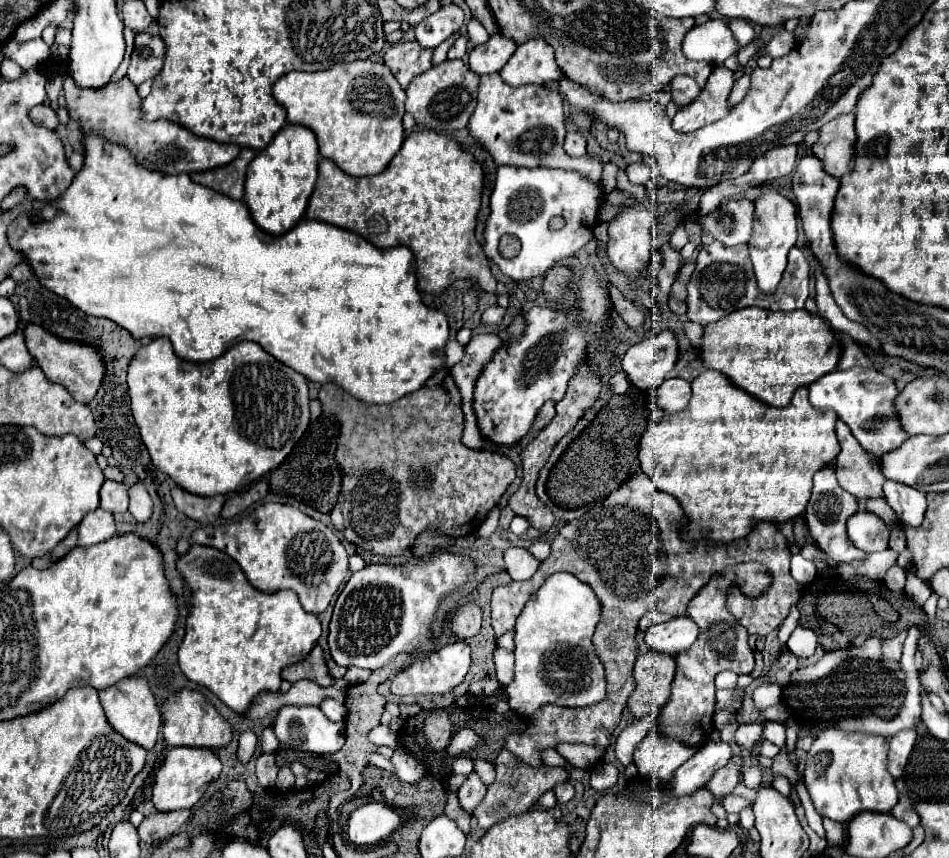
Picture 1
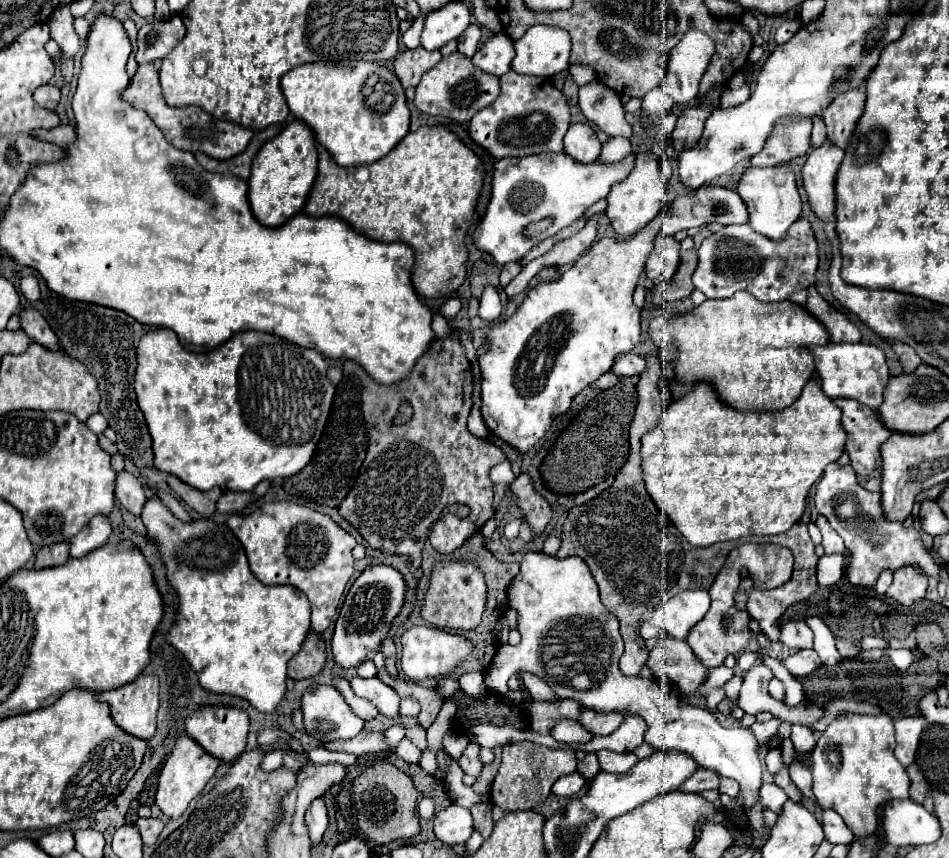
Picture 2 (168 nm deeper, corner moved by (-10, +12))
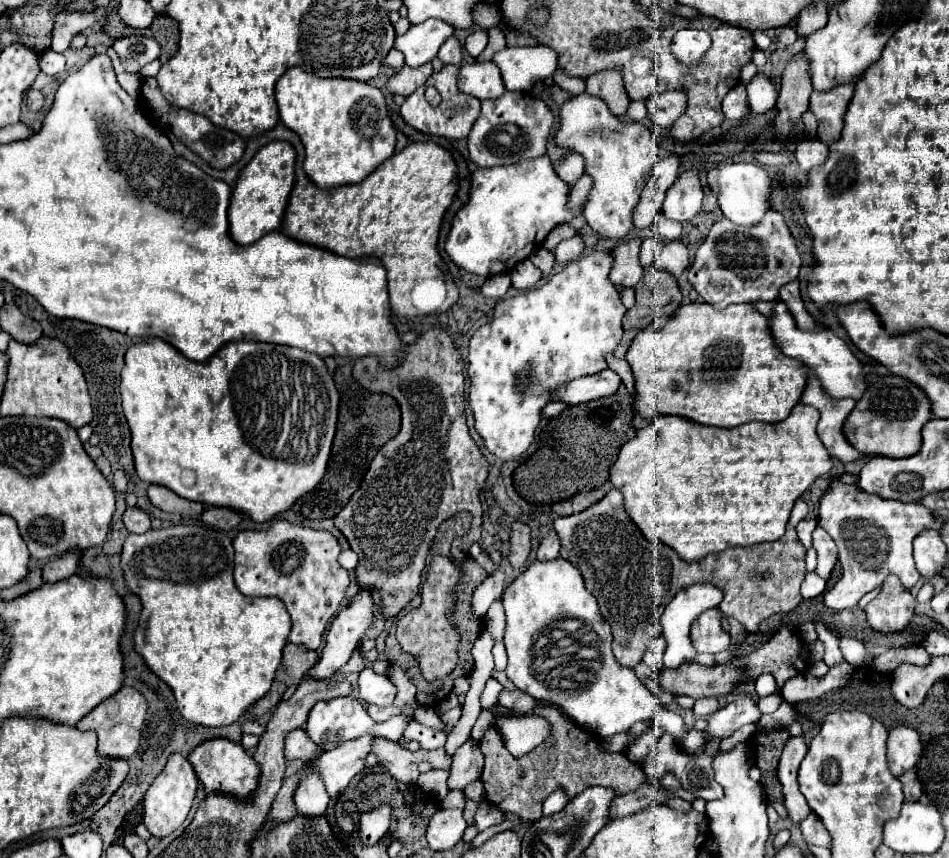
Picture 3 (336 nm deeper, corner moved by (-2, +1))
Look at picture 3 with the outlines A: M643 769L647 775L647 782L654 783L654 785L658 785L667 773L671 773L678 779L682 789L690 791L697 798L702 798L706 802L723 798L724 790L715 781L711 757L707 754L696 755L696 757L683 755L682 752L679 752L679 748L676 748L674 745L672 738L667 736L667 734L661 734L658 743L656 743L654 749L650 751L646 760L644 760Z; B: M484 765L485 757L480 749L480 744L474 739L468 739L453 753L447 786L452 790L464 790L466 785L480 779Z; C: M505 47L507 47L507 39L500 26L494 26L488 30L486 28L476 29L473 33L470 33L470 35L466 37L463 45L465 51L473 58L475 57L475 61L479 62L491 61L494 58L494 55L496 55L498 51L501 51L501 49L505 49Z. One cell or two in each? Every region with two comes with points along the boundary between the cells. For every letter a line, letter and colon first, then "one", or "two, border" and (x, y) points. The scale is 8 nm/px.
A: one
B: one
C: two, border (487, 30), (487, 42), (481, 52), (475, 57)

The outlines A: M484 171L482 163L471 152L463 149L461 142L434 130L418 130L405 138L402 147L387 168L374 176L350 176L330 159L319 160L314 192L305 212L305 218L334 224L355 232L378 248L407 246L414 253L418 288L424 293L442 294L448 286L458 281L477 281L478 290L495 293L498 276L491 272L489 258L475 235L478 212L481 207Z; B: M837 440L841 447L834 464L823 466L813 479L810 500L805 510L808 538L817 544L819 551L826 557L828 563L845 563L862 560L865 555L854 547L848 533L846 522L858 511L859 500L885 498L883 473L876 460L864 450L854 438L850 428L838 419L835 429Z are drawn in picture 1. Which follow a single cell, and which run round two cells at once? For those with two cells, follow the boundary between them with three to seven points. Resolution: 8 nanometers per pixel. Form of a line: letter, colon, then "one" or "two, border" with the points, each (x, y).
A: one
B: two, border (834, 464), (834, 471), (839, 485), (858, 500)

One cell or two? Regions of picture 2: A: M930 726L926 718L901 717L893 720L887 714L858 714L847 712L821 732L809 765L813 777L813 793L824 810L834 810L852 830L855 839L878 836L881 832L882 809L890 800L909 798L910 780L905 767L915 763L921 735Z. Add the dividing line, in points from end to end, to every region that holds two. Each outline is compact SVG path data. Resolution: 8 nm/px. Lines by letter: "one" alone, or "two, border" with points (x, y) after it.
A: two, border (894, 720), (894, 754), (895, 758), (904, 767)

